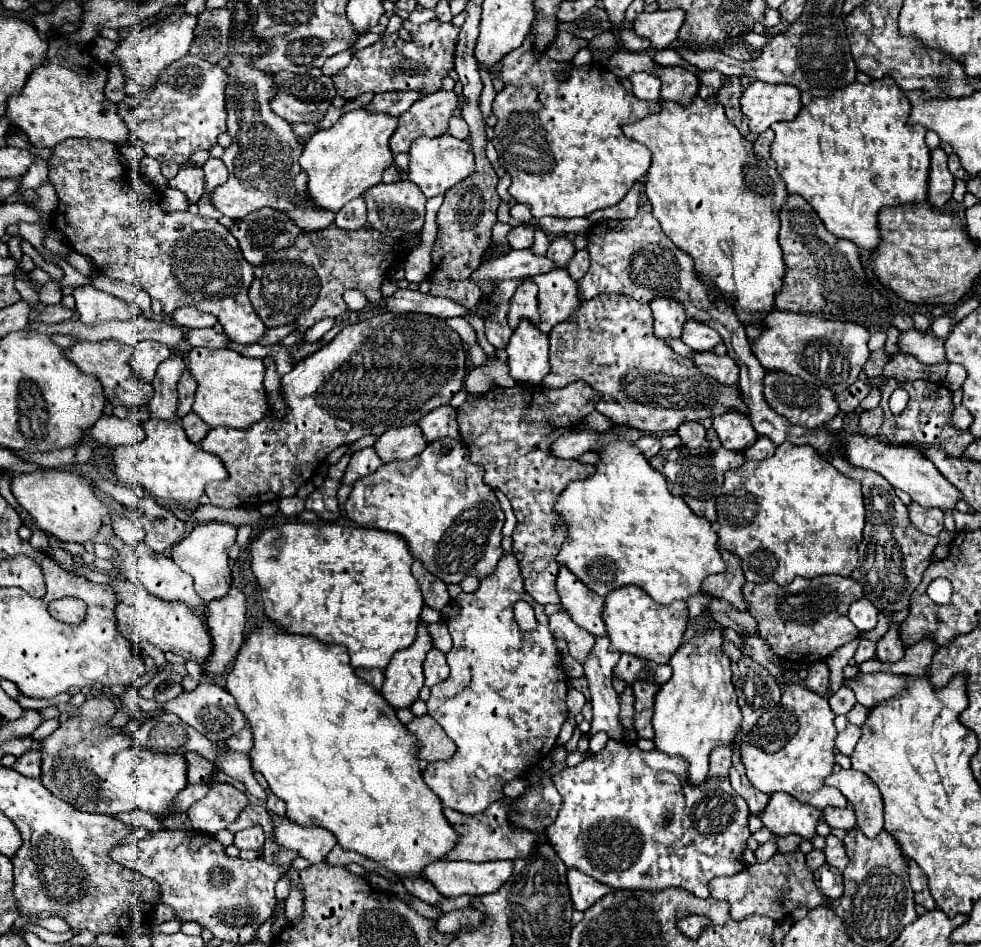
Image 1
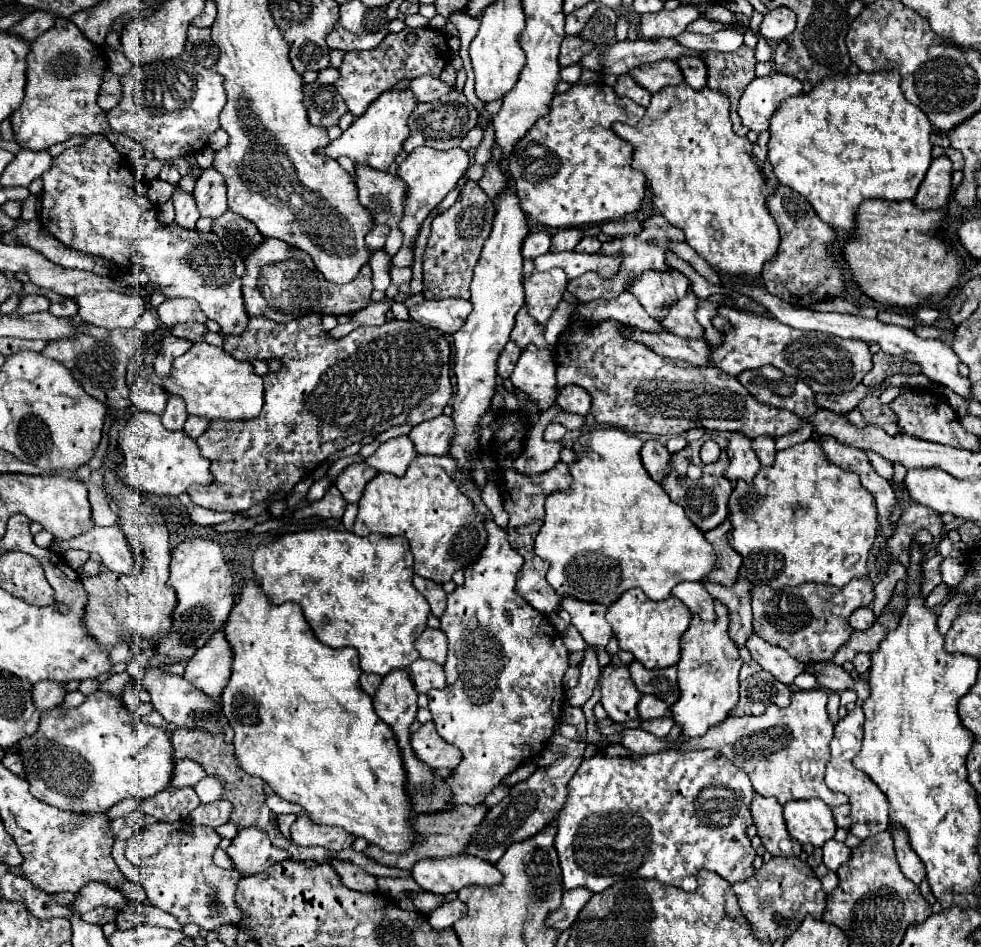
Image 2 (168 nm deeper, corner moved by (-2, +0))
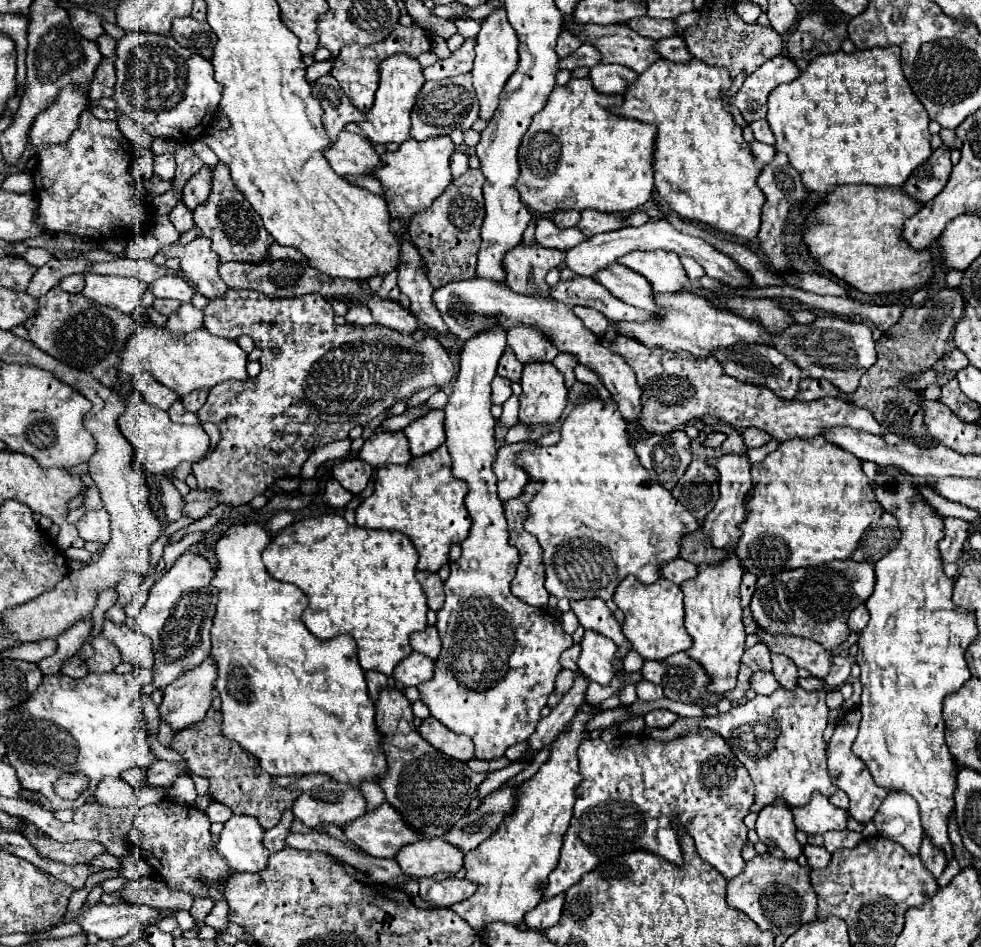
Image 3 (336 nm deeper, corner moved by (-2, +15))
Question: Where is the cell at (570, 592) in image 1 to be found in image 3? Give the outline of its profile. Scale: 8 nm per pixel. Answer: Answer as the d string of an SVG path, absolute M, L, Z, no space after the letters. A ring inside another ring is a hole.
M591 598L591 600L571 600L571 610L577 614L579 624L585 630L595 630L619 644L619 664L621 658L627 654L631 648L627 638L621 632L619 622L613 618L613 612L609 612L607 604L601 598Z

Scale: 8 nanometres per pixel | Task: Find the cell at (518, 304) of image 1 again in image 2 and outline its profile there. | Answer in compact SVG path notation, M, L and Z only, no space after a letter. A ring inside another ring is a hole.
M523 307L517 317L515 317L515 327L511 331L511 341L521 349L525 351L527 345L535 345L539 349L551 349L551 353L555 355L553 347L545 341L543 337L543 325L541 323L535 323L535 319L531 319L527 315L527 307Z

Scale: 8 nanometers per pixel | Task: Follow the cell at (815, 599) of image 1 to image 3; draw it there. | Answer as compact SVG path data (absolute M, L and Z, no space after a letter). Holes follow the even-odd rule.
M837 560L817 568L797 568L775 576L759 576L751 598L751 612L765 632L809 638L823 644L827 650L833 650L849 636L847 618L851 608L865 602L871 596L873 586L873 566L855 560Z

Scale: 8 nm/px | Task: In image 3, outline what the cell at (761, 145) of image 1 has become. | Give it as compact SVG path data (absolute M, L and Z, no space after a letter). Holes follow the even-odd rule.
M755 120L755 122L751 122L751 130L753 130L755 140L759 140L763 144L773 144L775 142L773 132L771 132L767 120Z

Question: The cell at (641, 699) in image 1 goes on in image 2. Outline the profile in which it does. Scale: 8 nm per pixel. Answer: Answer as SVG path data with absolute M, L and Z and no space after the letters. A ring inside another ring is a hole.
M643 695L639 705L637 705L637 711L639 711L641 719L657 719L657 717L665 715L667 709L669 709L667 703L661 701L661 699L655 699L653 695Z

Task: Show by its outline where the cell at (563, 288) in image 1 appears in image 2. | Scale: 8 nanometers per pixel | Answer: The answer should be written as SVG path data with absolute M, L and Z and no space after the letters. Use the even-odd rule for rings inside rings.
M559 269L533 271L527 279L523 279L523 287L525 287L527 313L535 321L545 325L553 309L561 301L561 295L567 287L567 275L565 271Z

